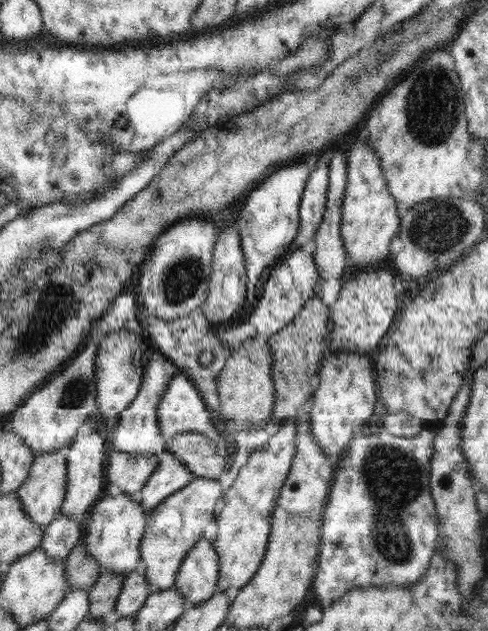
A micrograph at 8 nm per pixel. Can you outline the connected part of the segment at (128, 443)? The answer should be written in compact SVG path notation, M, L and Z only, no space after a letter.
M157 352L157 356L159 356L159 366L161 368L150 370L144 376L142 392L133 399L133 402L126 410L123 410L117 425L108 430L108 439L111 440L114 451L127 454L153 454L159 457L166 450L167 438L161 434L159 429L159 415L157 415L157 412L159 412L159 401L162 394L167 390L171 378L179 371L159 352Z

